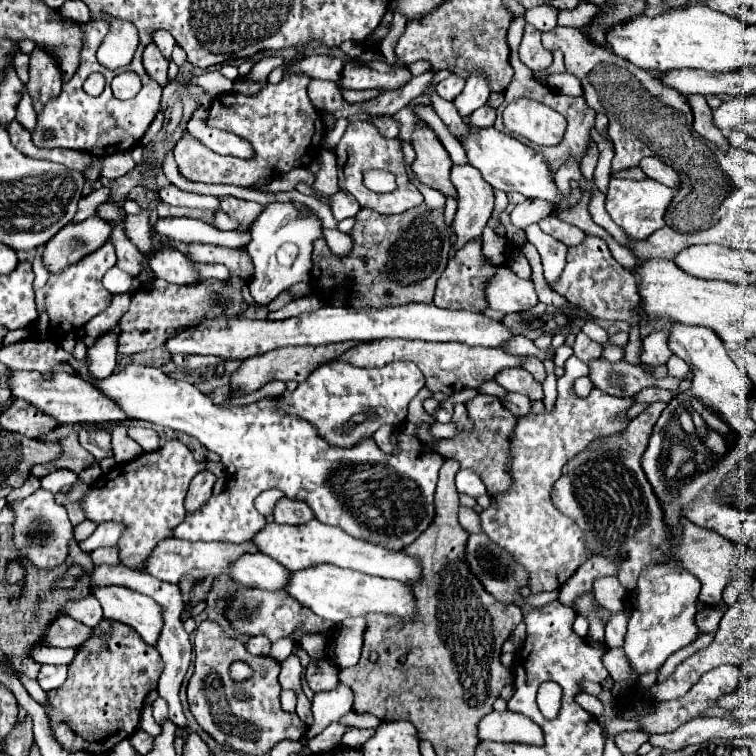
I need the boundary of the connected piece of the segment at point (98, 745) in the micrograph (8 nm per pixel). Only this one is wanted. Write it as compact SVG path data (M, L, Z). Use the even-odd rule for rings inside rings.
M102 620L98 628L94 628L94 636L78 648L78 656L70 664L68 680L54 692L48 692L50 698L50 708L46 708L50 720L52 720L52 732L56 740L68 750L84 750L90 754L100 754L112 750L118 742L124 738L130 738L136 728L138 720L144 708L146 696L156 690L158 678L162 674L162 656L158 656L156 648L150 648L134 628L126 624L118 624L114 620Z

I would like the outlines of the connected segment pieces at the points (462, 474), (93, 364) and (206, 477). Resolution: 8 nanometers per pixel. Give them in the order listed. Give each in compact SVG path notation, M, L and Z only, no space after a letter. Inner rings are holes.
M460 470L456 474L456 488L458 488L460 494L468 494L472 498L478 498L478 496L486 494L484 482L472 470Z
M118 326L112 328L108 334L98 338L98 342L88 352L88 366L96 378L106 378L114 372L116 366L116 336Z
M202 470L198 472L198 476L194 476L188 488L188 496L186 496L186 510L198 510L210 498L214 480L216 476L210 470Z

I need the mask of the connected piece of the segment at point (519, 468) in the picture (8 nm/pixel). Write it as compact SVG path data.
M572 355L566 360L564 370L564 376L558 378L556 408L538 416L528 414L518 418L510 446L510 474L514 484L508 494L494 496L492 506L480 514L486 536L510 552L512 558L528 570L528 588L534 594L542 590L558 590L576 572L576 568L590 558L580 528L552 506L552 484L560 478L566 460L582 452L592 440L624 430L628 420L614 422L612 418L632 406L628 398L616 398L602 390L592 390L588 398L576 398L572 394L572 382L588 375L589 367Z

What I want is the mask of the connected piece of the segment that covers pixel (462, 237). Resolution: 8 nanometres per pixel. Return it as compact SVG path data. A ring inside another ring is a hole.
M454 164L450 170L450 180L458 190L458 210L454 216L456 248L464 246L468 240L482 234L492 208L494 208L494 188L482 180L482 174L474 166Z

